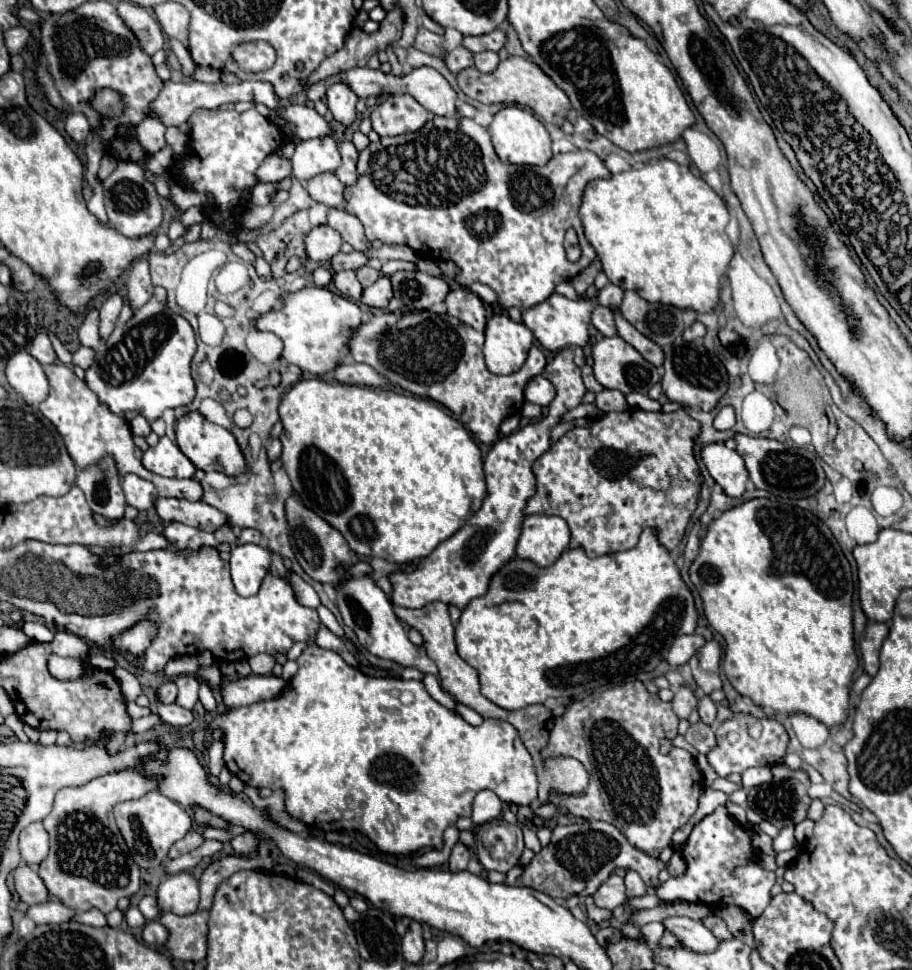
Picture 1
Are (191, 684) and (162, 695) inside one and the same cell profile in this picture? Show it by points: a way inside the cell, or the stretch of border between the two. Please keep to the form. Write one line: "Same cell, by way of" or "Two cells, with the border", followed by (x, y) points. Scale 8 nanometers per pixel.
Two cells, with the border (174, 681), (178, 688), (178, 696), (176, 697), (174, 704)

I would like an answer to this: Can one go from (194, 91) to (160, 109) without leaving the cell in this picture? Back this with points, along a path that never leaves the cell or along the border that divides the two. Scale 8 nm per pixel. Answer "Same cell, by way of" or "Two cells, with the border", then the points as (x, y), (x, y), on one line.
Same cell, by way of (164, 93)

